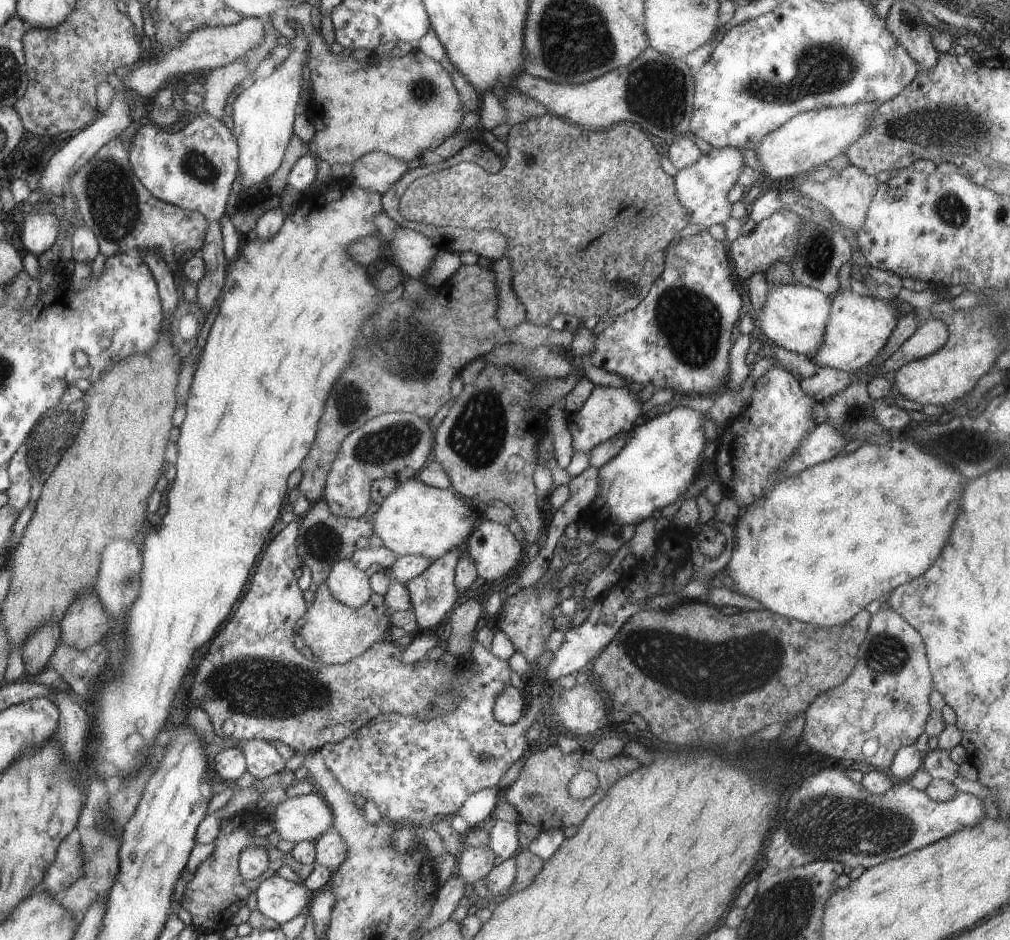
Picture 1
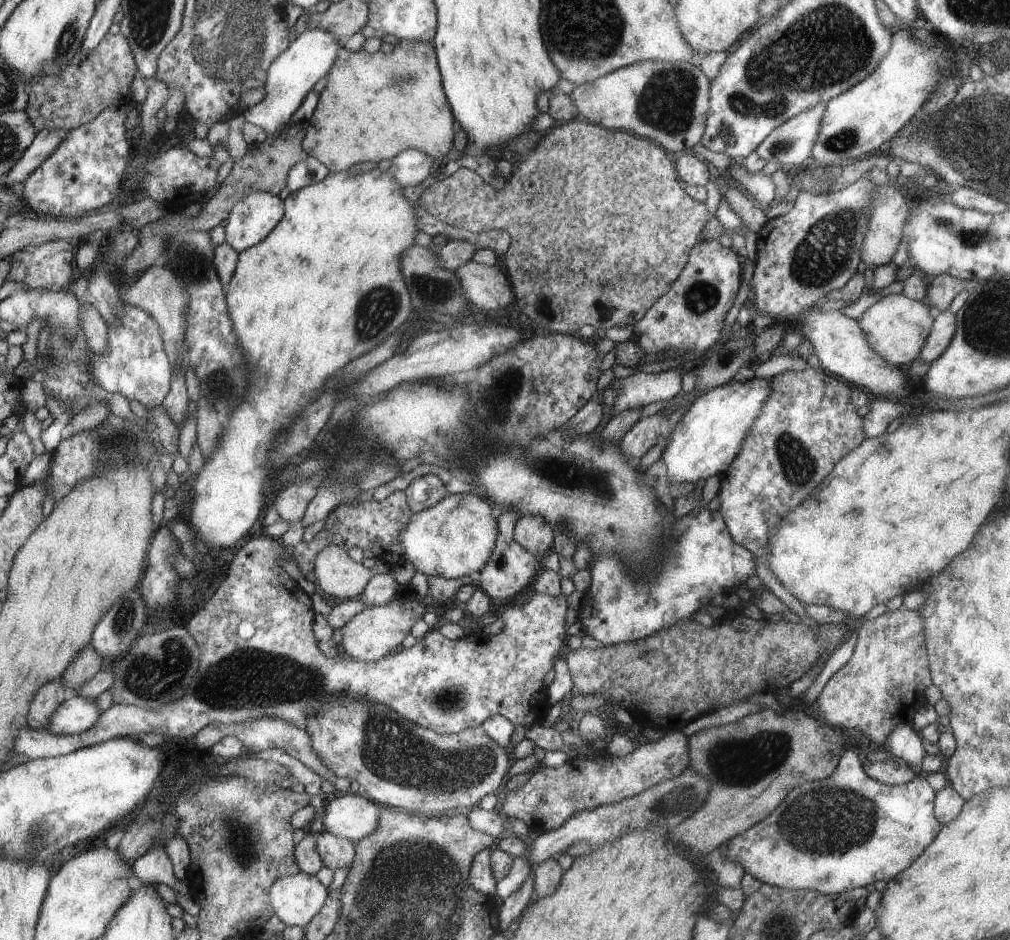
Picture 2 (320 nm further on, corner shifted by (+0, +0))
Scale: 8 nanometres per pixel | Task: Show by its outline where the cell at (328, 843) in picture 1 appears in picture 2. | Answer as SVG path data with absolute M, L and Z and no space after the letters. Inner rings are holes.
M326 832L317 834L316 850L324 866L337 871L342 866L350 867L356 860L356 843L350 839Z

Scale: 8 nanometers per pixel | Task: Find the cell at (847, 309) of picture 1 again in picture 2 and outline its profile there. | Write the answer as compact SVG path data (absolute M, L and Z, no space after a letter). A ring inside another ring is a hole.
M902 293L882 297L861 317L859 325L866 333L871 348L886 362L901 368L908 368L919 358L935 321L931 308L925 301L912 300Z

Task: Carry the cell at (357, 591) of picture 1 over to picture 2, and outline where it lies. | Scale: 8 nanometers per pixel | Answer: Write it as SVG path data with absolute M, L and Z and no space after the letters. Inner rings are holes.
M327 544L315 558L314 574L320 590L336 600L357 600L378 570L366 570L356 564L348 551L337 544Z

